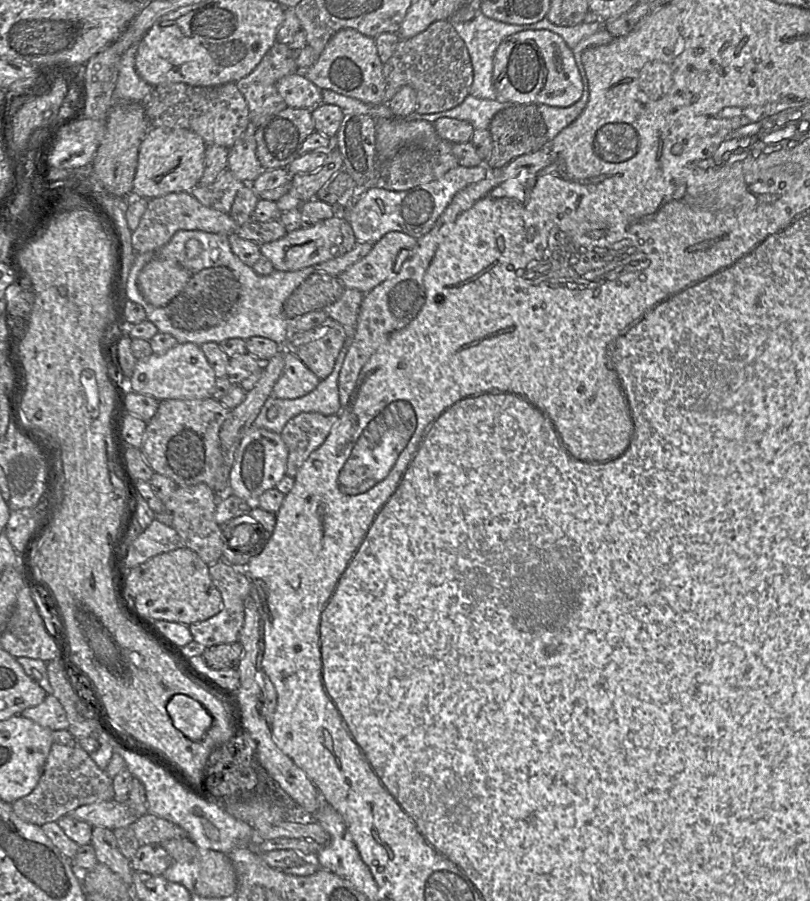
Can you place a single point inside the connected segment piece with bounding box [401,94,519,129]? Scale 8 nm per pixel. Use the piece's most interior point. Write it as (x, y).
(478, 112)

